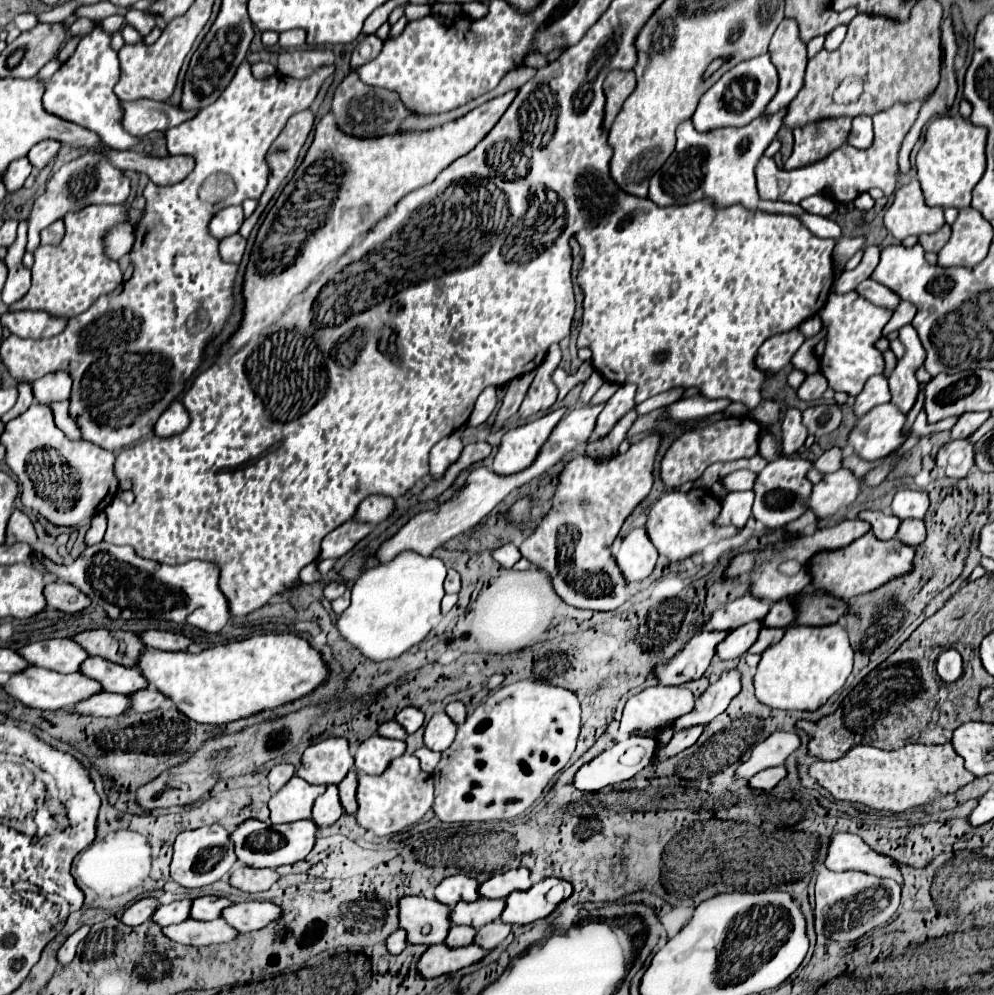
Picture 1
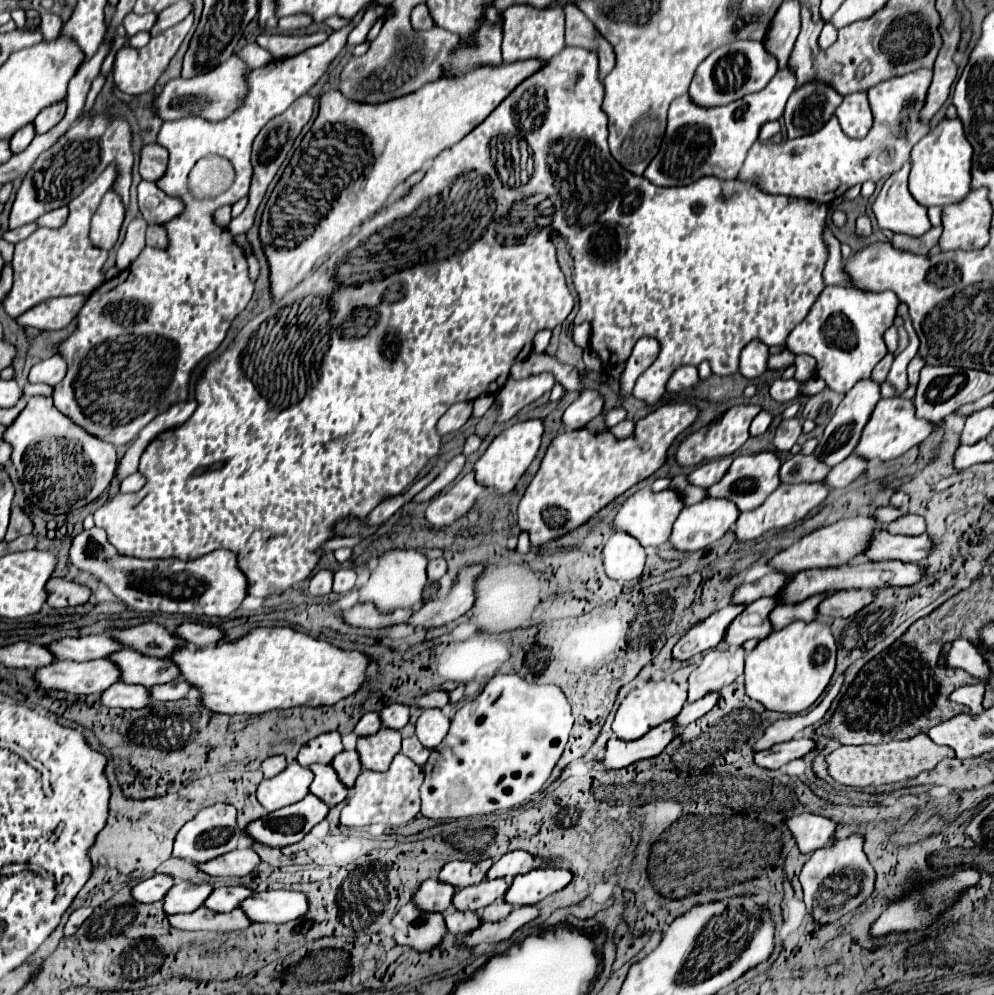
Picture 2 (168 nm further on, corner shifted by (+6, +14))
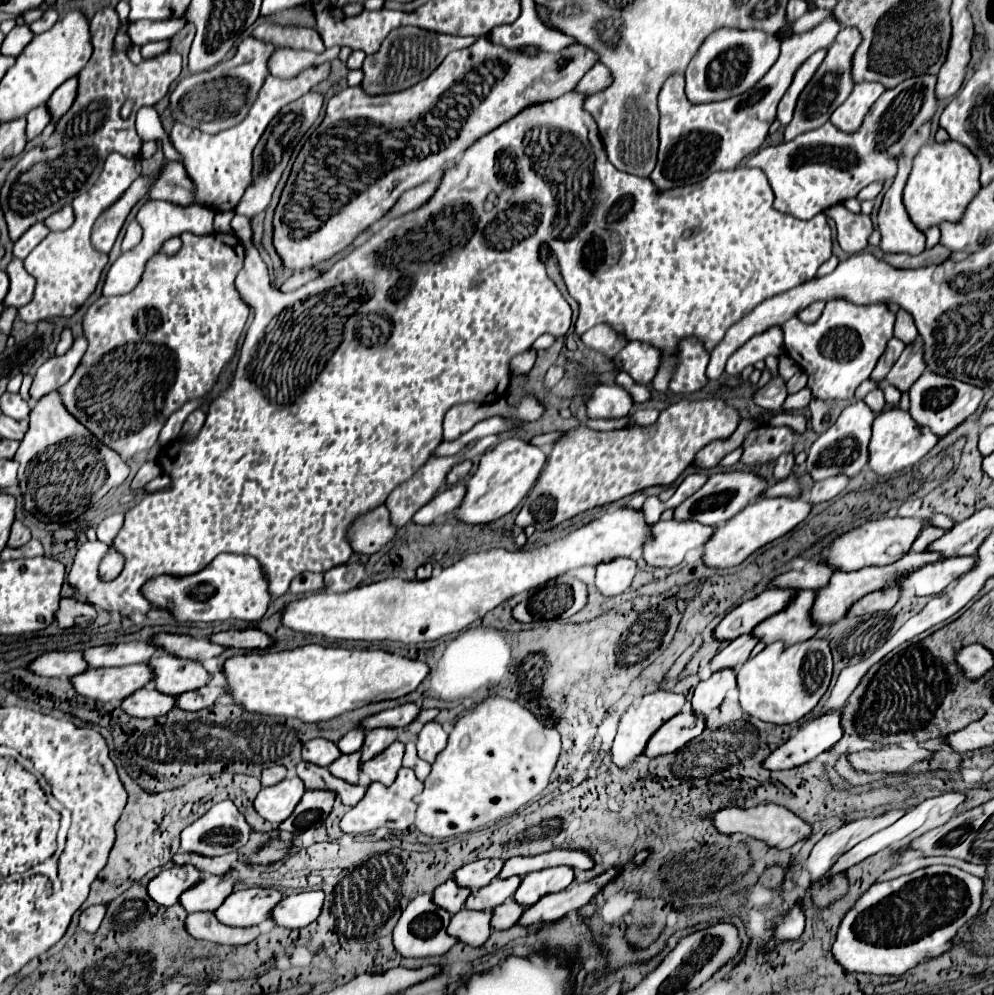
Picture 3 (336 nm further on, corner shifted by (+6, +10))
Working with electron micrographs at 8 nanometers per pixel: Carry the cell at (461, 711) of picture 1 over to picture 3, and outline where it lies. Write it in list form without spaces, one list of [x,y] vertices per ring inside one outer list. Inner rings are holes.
[[[404,703],[400,707],[366,717],[362,721],[362,727],[364,729],[374,729],[374,727],[398,727],[400,729],[400,727],[410,725],[418,717],[420,711],[422,711],[422,707],[418,703]]]

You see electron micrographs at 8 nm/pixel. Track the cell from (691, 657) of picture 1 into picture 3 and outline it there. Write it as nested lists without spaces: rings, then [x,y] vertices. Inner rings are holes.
[[[766,589],[758,597],[740,603],[736,609],[728,611],[718,627],[714,629],[716,641],[732,641],[744,633],[750,633],[760,621],[782,611],[792,599],[790,589]]]

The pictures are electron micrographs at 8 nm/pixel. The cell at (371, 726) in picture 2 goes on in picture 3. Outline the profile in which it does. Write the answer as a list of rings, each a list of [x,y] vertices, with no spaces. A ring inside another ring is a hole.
[[[356,727],[356,729],[348,731],[348,733],[338,741],[338,749],[340,749],[342,753],[354,753],[354,751],[360,751],[362,745],[364,745],[364,737],[366,737],[364,729]]]

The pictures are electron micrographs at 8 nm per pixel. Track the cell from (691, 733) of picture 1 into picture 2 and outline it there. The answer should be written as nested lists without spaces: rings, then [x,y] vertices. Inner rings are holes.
[[[716,691],[716,693],[704,695],[702,699],[698,699],[698,701],[694,701],[694,703],[686,703],[684,709],[680,711],[680,717],[676,717],[676,723],[678,723],[680,727],[690,725],[692,721],[696,721],[696,719],[700,719],[702,715],[706,715],[706,713],[718,703],[718,699],[720,699],[720,693]]]

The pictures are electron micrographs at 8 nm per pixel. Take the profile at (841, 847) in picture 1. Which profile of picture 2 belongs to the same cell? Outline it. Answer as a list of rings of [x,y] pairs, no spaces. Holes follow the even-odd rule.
[[[812,813],[794,815],[784,819],[784,825],[790,829],[792,839],[796,841],[802,853],[812,853],[834,841],[836,823],[822,815],[812,815]]]

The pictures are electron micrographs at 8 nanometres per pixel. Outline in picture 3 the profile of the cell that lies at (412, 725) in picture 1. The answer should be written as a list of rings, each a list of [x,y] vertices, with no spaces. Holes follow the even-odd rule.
[[[370,729],[362,747],[362,761],[368,761],[382,753],[390,743],[398,739],[398,729]]]

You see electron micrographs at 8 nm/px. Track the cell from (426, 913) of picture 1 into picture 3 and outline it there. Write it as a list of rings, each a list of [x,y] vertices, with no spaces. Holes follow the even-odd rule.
[[[448,879],[446,883],[442,883],[440,887],[434,889],[432,901],[438,907],[442,907],[442,909],[446,909],[448,913],[454,915],[454,913],[458,913],[464,907],[464,901],[466,901],[468,895],[470,895],[470,889],[458,887],[454,879]]]

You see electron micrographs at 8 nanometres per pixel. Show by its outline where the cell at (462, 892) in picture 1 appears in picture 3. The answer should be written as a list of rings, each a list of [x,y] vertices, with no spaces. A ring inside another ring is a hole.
[[[480,859],[474,863],[468,863],[454,871],[454,881],[458,885],[464,885],[468,889],[480,889],[488,885],[494,877],[498,877],[504,861],[500,859]]]

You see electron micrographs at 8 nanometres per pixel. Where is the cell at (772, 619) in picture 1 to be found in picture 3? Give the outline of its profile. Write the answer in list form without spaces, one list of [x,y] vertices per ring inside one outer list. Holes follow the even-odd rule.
[[[950,557],[944,561],[936,561],[936,565],[922,565],[922,569],[916,569],[916,573],[908,573],[908,577],[902,577],[900,583],[894,581],[894,587],[898,587],[900,591],[912,589],[916,595],[938,595],[972,567],[974,557]]]

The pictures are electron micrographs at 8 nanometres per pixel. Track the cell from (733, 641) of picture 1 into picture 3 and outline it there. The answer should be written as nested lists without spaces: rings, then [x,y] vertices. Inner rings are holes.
[[[796,591],[796,601],[784,609],[784,613],[776,613],[776,617],[768,617],[768,621],[756,625],[752,633],[760,637],[766,645],[782,641],[784,645],[794,645],[798,641],[806,641],[818,633],[818,625],[810,621],[810,607],[814,603],[816,591]]]

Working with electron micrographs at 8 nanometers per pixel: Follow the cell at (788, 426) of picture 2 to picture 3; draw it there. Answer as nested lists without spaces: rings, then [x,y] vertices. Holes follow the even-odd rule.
[[[784,453],[784,457],[778,457],[774,467],[774,477],[784,479],[794,469],[794,453]]]

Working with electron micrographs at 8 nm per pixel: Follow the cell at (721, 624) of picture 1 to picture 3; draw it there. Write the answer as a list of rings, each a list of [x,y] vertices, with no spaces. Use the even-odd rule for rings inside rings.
[[[808,561],[802,571],[786,571],[782,575],[776,575],[770,581],[770,587],[778,589],[820,589],[828,583],[832,575],[832,567],[822,565],[820,561]]]

